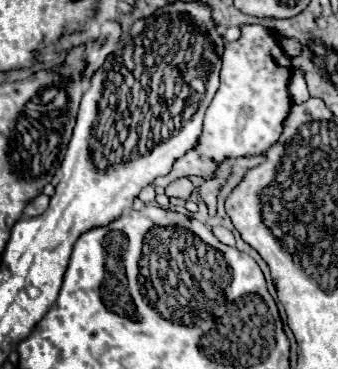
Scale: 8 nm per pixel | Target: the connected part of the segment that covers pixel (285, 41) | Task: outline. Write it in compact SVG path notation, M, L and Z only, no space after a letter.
M273 31L273 33L277 35L277 43L279 43L279 47L285 51L285 55L287 55L289 59L299 57L301 49L299 49L299 41L295 41L295 37L287 37L287 35L281 35L281 33L277 33L277 31Z

